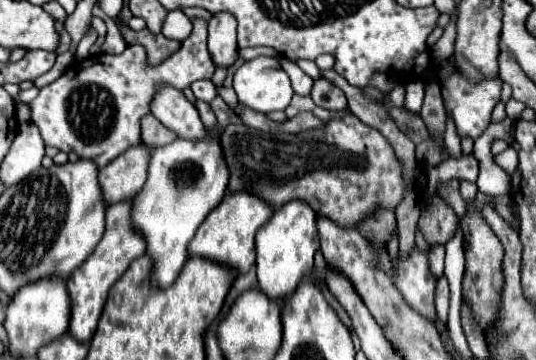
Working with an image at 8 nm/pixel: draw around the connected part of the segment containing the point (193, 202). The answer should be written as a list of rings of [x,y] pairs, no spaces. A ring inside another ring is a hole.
[[[208,127],[208,137],[198,141],[176,139],[170,145],[158,147],[152,153],[148,181],[134,197],[132,221],[148,243],[148,253],[154,259],[152,281],[158,287],[174,283],[184,263],[188,261],[188,243],[204,217],[222,201],[228,189],[230,171],[220,145],[220,129]]]

